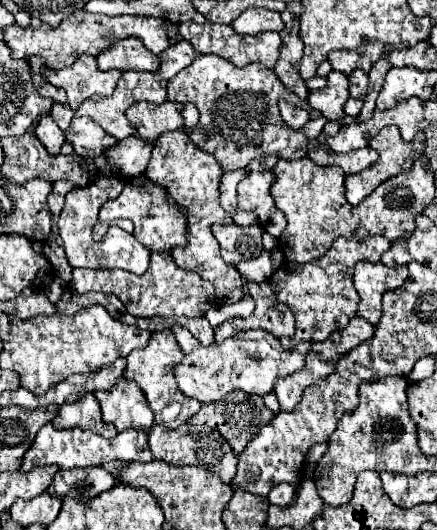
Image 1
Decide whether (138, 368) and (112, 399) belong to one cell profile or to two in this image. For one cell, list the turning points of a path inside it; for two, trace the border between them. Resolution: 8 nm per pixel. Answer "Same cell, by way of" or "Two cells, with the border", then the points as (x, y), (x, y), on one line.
Two cells, with the border (122, 377), (135, 381), (139, 385), (155, 415), (155, 424)

